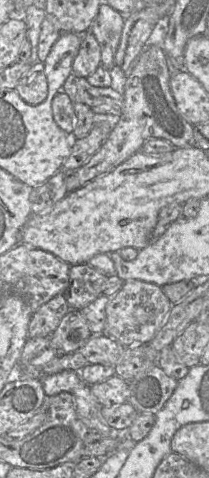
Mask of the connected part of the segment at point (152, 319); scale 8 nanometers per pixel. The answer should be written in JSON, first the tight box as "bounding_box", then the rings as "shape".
{"bounding_box":[101,280,172,347],"shape":[[[141,280],[125,281],[106,305],[106,324],[101,335],[124,347],[150,343],[166,321],[172,305],[160,286]]]}

